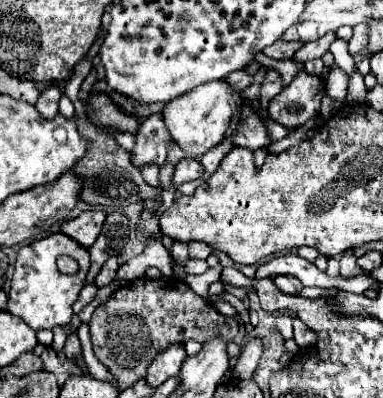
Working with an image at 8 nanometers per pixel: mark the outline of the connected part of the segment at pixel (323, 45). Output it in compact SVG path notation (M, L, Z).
M329 31L329 33L325 33L323 37L319 37L317 41L305 43L305 45L295 53L293 59L301 61L301 63L305 63L305 61L309 61L309 59L317 59L317 57L321 57L325 51L329 51L329 45L331 45L333 41L335 41L335 33Z

